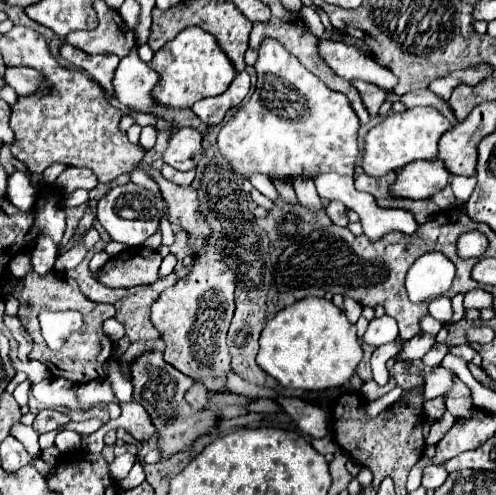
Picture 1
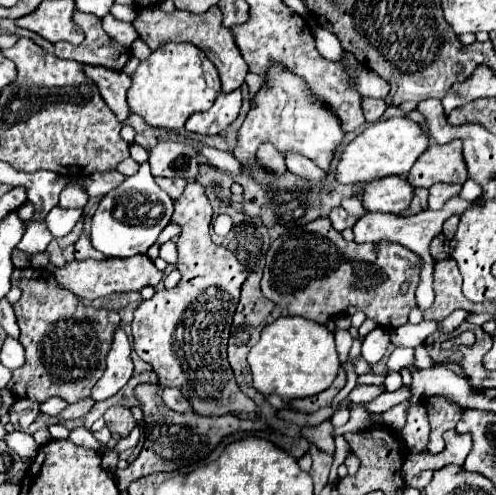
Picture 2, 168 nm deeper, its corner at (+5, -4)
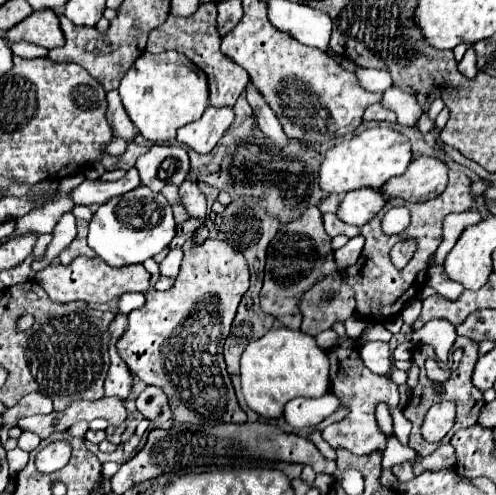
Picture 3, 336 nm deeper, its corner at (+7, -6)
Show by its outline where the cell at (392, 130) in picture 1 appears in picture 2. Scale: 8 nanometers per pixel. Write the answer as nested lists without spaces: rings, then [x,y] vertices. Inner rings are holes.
[[[392,117],[386,121],[376,121],[368,125],[342,153],[336,167],[336,179],[340,183],[370,183],[388,175],[408,175],[416,159],[428,149],[430,135],[424,127],[408,117]]]

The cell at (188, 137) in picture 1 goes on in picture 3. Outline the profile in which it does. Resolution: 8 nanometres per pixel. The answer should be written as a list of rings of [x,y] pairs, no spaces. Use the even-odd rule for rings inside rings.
[[[152,145],[148,153],[138,157],[134,167],[140,173],[140,183],[158,193],[168,183],[180,185],[190,171],[190,161],[182,147]]]

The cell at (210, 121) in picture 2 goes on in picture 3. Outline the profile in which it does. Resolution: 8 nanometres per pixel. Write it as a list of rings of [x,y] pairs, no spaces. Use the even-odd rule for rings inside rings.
[[[208,107],[204,115],[198,121],[188,123],[178,131],[178,143],[188,145],[196,153],[210,153],[224,131],[232,125],[234,121],[234,111],[230,107]]]

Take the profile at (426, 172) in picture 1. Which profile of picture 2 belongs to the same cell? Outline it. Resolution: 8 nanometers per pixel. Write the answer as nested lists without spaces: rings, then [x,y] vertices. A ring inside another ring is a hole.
[[[382,177],[370,181],[362,197],[366,211],[380,211],[380,213],[406,211],[412,199],[414,199],[414,185],[410,185],[406,177]]]

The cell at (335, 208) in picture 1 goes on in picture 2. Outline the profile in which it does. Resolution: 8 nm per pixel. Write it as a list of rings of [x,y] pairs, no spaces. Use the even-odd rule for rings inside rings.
[[[334,207],[328,217],[330,217],[332,227],[334,227],[336,231],[344,231],[346,227],[352,227],[352,225],[358,221],[358,217],[356,217],[356,215],[348,215],[348,213],[344,211],[344,207]]]

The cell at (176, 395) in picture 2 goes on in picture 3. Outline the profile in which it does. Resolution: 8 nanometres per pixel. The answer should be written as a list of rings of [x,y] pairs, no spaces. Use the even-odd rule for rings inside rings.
[[[146,387],[136,399],[136,407],[146,419],[156,423],[164,423],[172,417],[168,399],[160,387]]]

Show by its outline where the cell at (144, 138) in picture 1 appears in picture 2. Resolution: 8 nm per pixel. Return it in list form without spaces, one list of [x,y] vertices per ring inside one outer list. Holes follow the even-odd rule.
[[[144,161],[140,171],[128,177],[120,187],[112,189],[102,197],[94,217],[92,217],[92,245],[106,257],[132,257],[146,253],[154,245],[160,231],[170,223],[174,205],[166,191],[162,191],[150,175],[150,165]]]

